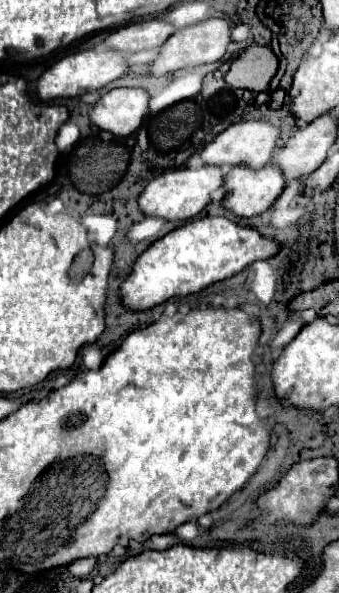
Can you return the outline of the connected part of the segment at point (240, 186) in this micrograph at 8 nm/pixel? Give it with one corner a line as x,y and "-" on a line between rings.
239,163
227,171
225,187
229,187
229,193
223,205
239,217
253,217
273,205
285,187
285,177
275,163
261,169

